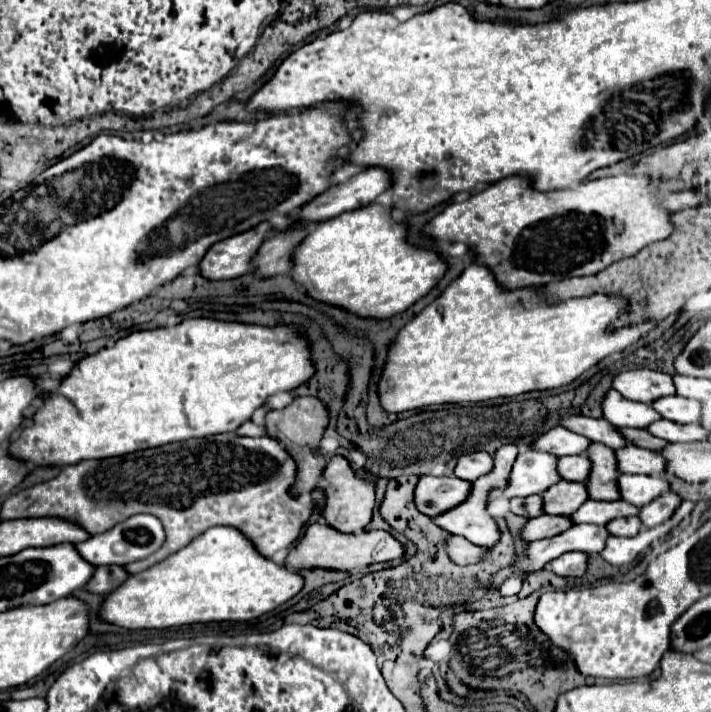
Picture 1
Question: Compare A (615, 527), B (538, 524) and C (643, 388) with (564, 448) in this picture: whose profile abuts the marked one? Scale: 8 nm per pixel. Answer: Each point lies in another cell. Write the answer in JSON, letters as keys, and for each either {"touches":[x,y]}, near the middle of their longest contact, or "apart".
{"A":"apart","B":"apart","C":"apart"}

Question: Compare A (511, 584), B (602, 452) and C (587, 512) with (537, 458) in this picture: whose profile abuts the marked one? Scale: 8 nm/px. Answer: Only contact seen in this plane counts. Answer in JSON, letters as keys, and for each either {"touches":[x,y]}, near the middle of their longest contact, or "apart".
{"A":"apart","B":"apart","C":"apart"}

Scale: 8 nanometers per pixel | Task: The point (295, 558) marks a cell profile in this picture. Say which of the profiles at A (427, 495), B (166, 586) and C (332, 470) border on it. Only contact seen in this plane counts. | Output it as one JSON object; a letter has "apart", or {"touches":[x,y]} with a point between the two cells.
{"A":"apart","B":{"touches":[289,568]},"C":{"touches":[340,529]}}

